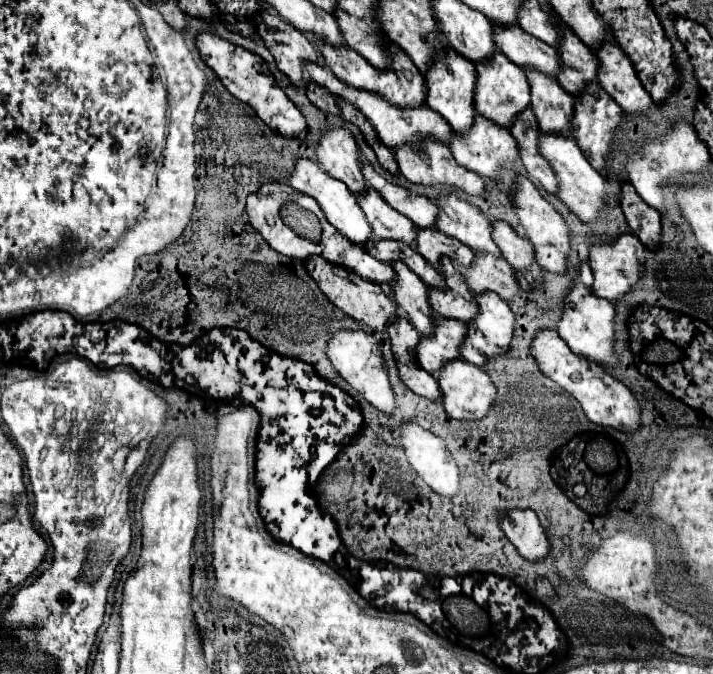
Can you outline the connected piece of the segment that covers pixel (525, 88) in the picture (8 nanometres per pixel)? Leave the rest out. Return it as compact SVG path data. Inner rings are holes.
M497 53L495 59L487 65L477 65L477 87L475 87L475 109L485 119L509 129L521 111L531 105L531 85L521 67L511 63L503 53Z

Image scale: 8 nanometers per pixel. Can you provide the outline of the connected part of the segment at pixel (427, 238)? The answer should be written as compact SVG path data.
M417 229L417 251L437 269L441 271L443 255L455 259L453 241L437 229Z

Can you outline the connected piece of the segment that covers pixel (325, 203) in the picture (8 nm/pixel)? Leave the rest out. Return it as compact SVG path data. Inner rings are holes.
M299 159L297 165L295 165L295 169L293 169L293 173L291 173L291 177L289 177L289 185L295 191L313 197L319 203L319 207L323 209L327 221L341 235L345 235L347 239L351 239L353 243L357 243L357 245L363 247L363 245L367 245L369 241L375 239L375 235L371 231L371 225L367 225L367 219L363 215L363 209L359 207L359 201L353 197L353 193L347 189L347 185L341 183L341 181L337 181L337 179L333 179L333 177L329 177L325 171L321 171L317 167L317 163L313 163L309 159Z

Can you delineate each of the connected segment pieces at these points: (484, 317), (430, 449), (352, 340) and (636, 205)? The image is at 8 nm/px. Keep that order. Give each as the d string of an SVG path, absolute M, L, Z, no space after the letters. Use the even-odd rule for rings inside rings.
M495 293L477 295L477 301L479 301L479 315L467 323L469 333L461 345L461 357L473 365L483 367L489 357L499 357L503 355L503 351L511 349L511 339L515 333L515 315L511 307Z
M405 423L403 425L403 433L401 433L401 443L405 447L405 455L409 465L419 473L419 477L439 495L443 497L453 497L459 493L461 487L461 473L457 467L455 457L451 455L451 451L447 449L445 441L435 437L431 431L421 429L417 423Z
M339 331L333 335L333 341L329 341L327 357L331 359L331 363L339 371L339 375L351 387L355 387L371 405L375 405L379 411L383 411L385 415L391 417L391 415L395 415L397 399L395 399L395 391L389 383L387 369L383 365L381 349L377 345L379 345L379 341L363 331Z
M629 183L623 185L621 191L621 207L627 217L629 227L633 233L641 239L641 243L655 251L655 247L661 243L661 215L657 209L649 207L637 193L635 187Z

